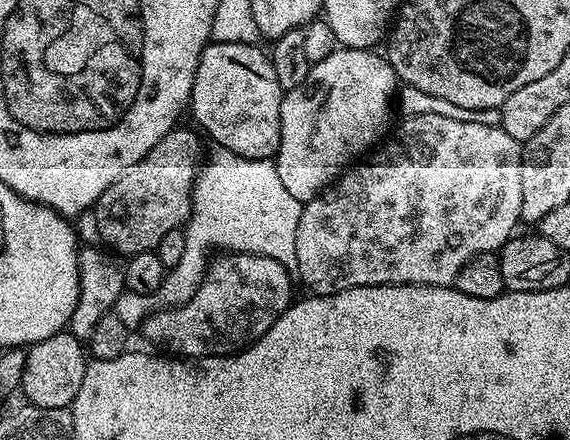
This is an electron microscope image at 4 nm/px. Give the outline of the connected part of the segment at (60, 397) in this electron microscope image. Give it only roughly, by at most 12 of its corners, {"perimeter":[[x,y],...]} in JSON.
{"perimeter":[[65,331],[26,352],[19,392],[68,409],[82,387],[86,349]]}

